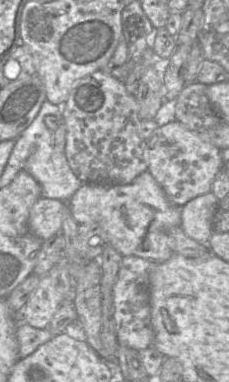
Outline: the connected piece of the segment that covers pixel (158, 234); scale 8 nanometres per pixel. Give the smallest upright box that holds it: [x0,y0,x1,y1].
[67,170,182,262]

